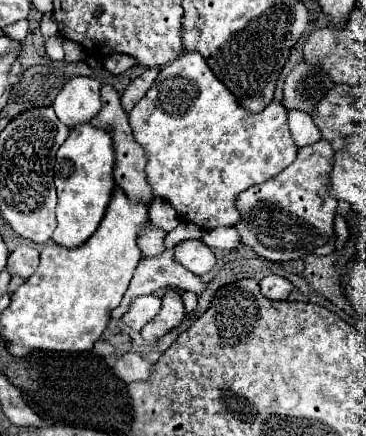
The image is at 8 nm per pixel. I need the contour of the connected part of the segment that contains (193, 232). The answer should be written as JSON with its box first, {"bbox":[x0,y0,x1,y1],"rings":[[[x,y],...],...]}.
{"bbox":[164,221,204,249],"rings":[[[180,221],[180,225],[164,237],[164,245],[170,249],[170,247],[174,247],[176,243],[186,241],[186,239],[202,239],[202,235],[204,235],[204,229],[202,229],[202,227],[196,227],[196,223]]]}

